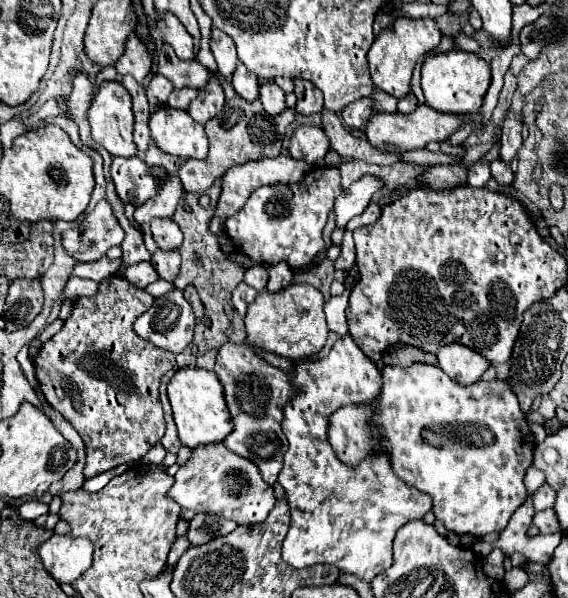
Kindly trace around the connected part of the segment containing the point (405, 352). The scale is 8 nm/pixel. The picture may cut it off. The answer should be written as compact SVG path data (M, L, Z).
M394 347L386 357L384 363L396 363L396 365L410 365L412 361L422 361L422 363L432 363L436 365L436 355L434 353L426 353L418 347Z

